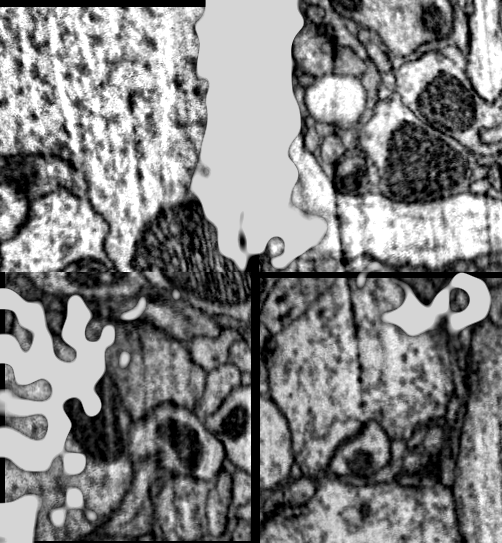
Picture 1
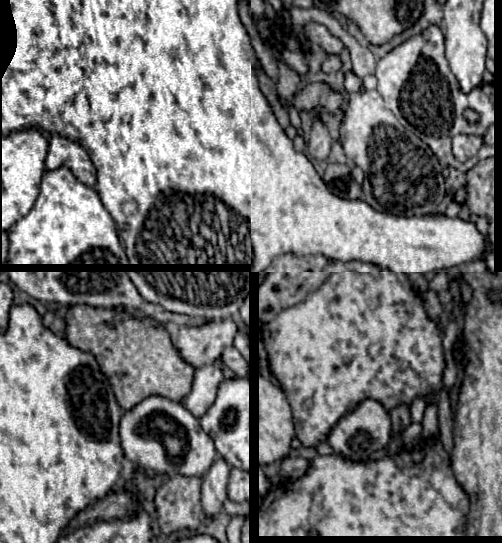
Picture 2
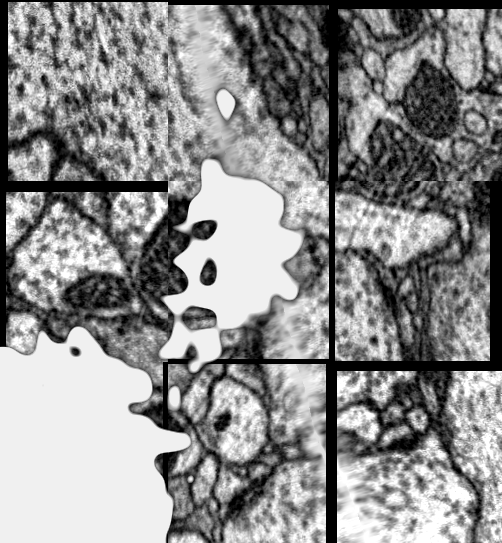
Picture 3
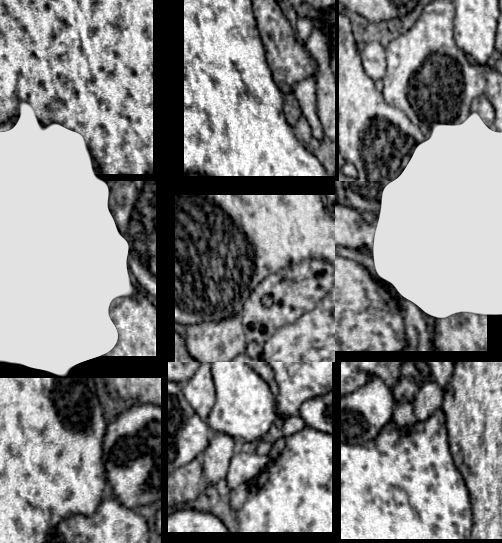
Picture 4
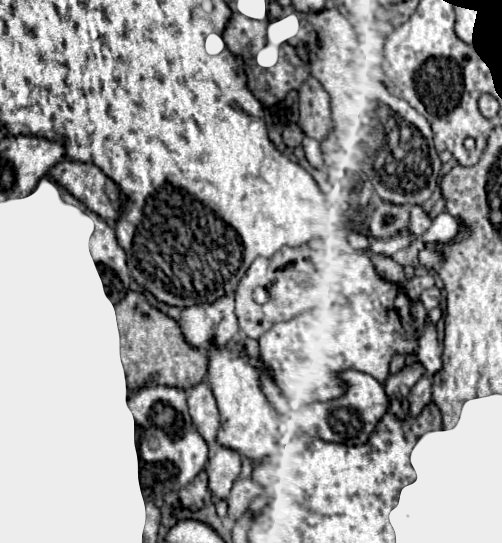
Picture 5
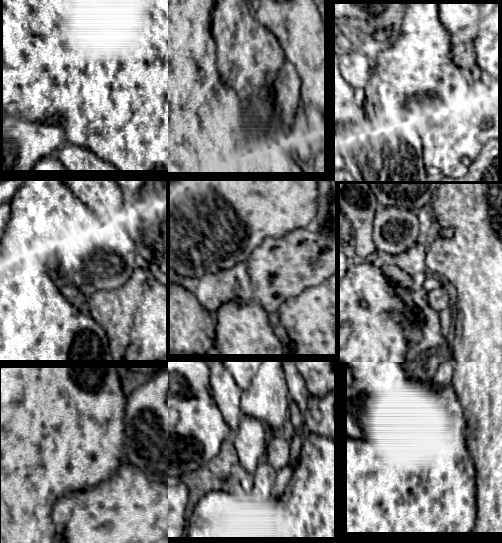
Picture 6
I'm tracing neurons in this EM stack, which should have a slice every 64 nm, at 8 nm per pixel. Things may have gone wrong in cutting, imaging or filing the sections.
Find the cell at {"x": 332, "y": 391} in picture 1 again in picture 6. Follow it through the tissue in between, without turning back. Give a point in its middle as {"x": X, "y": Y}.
{"x": 326, "y": 320}

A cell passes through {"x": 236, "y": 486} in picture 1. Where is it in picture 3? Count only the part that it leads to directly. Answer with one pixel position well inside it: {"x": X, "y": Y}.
{"x": 228, "y": 487}

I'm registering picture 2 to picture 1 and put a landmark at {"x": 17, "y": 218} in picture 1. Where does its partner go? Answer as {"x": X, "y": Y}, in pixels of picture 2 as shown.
{"x": 21, "y": 201}

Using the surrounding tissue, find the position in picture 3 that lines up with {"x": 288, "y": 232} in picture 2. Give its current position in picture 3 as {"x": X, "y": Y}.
{"x": 292, "y": 222}

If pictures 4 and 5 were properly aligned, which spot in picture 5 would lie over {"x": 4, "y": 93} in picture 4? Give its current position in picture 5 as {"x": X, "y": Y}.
{"x": 17, "y": 109}

